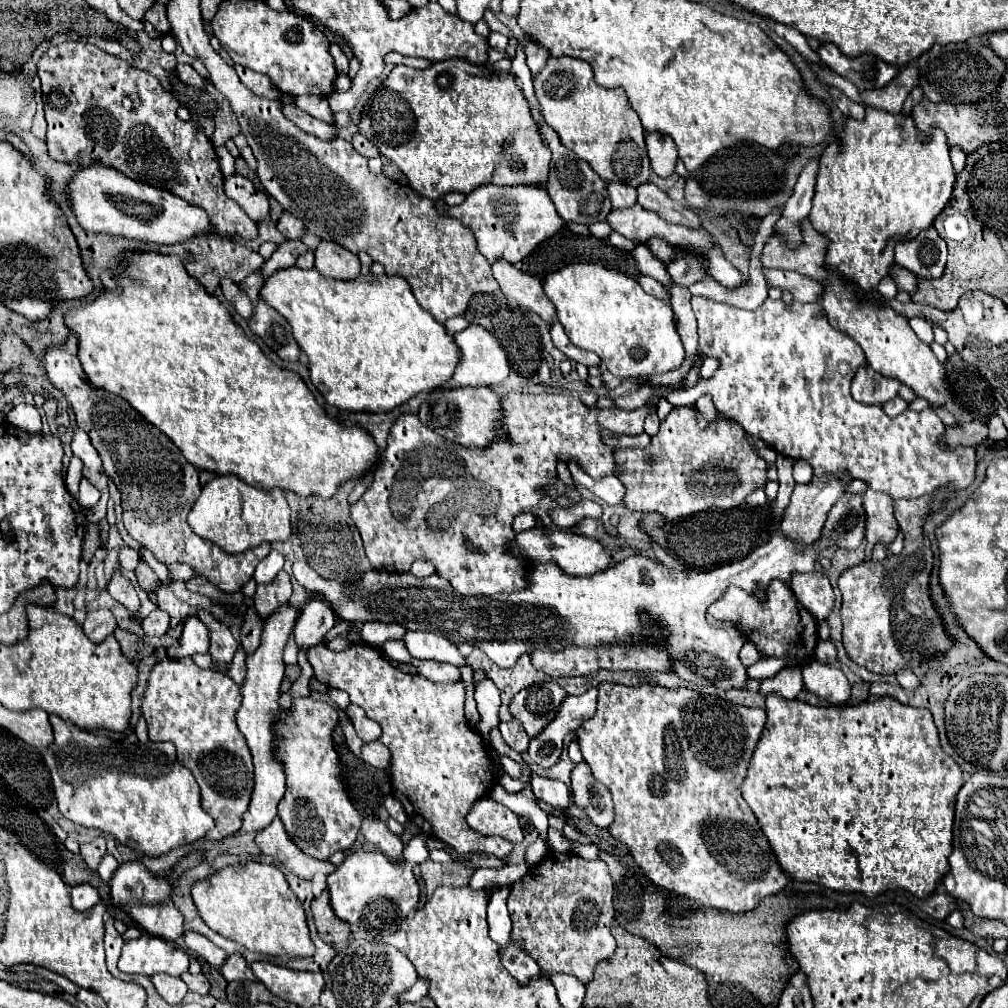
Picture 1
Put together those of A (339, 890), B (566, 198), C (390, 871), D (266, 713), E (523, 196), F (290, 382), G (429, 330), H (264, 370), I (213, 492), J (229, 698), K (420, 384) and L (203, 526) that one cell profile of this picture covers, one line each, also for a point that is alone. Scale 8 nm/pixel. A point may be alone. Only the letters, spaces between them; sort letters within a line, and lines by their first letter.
A C
B
D
E
F H
G K
I L
J

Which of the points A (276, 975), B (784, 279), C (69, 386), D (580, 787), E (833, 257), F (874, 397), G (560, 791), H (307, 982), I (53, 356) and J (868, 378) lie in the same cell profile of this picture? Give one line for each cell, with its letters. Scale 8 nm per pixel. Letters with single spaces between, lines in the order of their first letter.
A H
B
C I
D
E
F J
G

